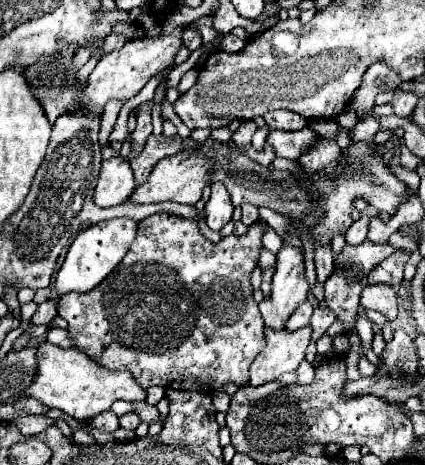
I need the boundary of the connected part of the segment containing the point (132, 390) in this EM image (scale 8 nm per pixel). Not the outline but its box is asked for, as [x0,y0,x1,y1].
[26,342,146,420]

